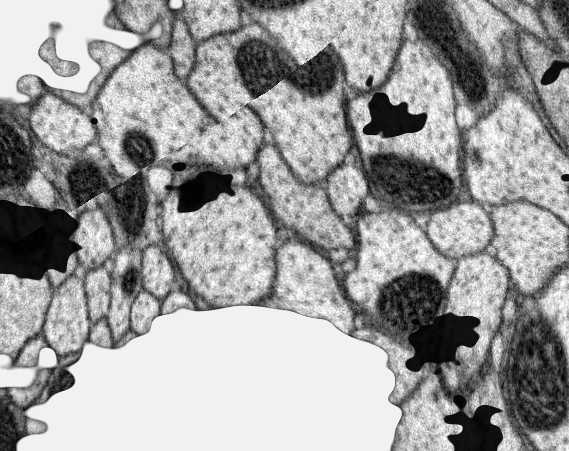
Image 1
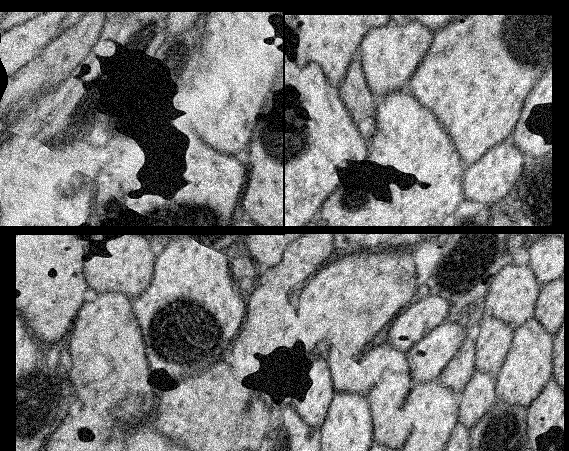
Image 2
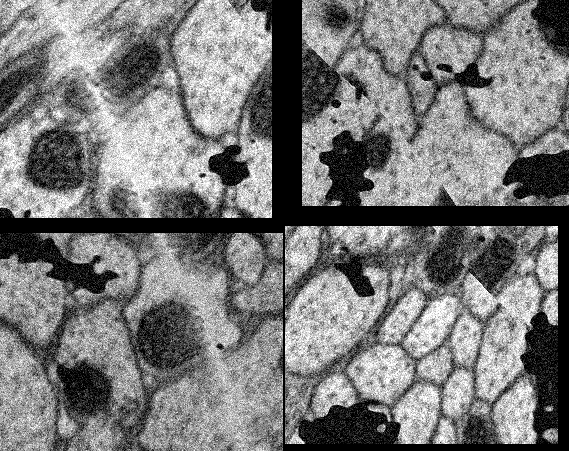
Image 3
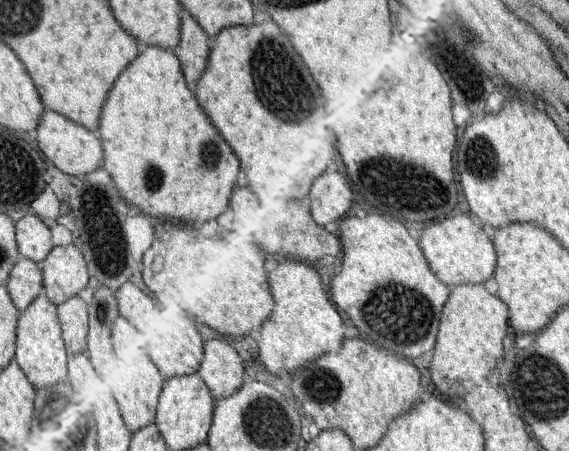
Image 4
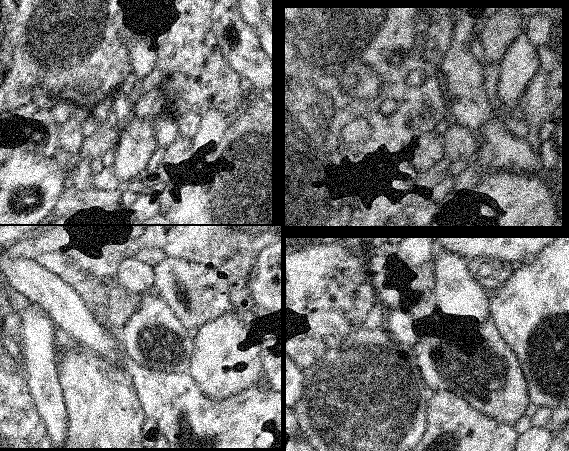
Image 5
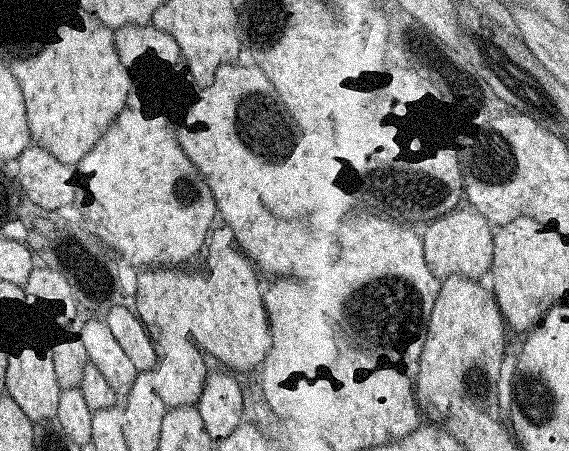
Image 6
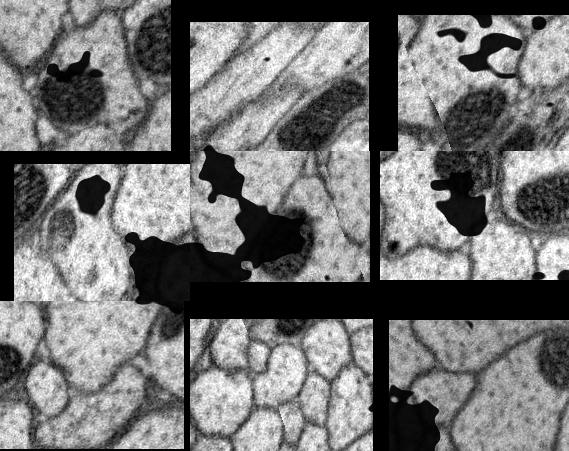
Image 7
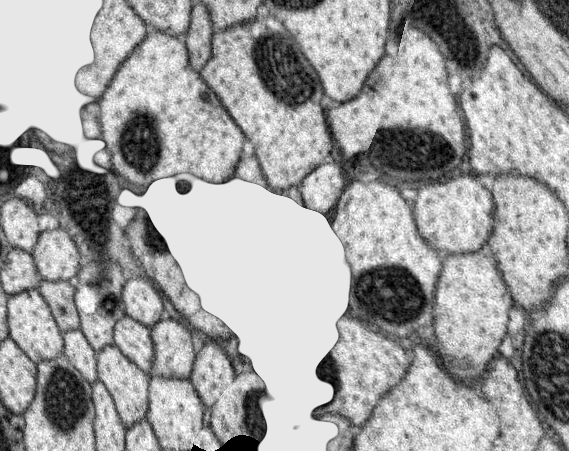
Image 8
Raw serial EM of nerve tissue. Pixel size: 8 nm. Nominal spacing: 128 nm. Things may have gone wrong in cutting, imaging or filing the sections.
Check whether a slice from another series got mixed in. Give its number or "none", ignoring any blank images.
5

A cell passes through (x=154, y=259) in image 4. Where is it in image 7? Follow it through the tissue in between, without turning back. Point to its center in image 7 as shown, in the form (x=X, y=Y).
(x=168, y=182)

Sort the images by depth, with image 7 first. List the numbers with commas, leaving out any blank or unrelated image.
7, 3, 6, 2, 4, 1, 8

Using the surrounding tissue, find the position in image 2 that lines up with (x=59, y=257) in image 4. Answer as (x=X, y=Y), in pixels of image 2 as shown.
(x=517, y=271)

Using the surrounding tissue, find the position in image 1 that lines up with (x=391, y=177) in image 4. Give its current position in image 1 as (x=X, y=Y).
(x=401, y=182)

